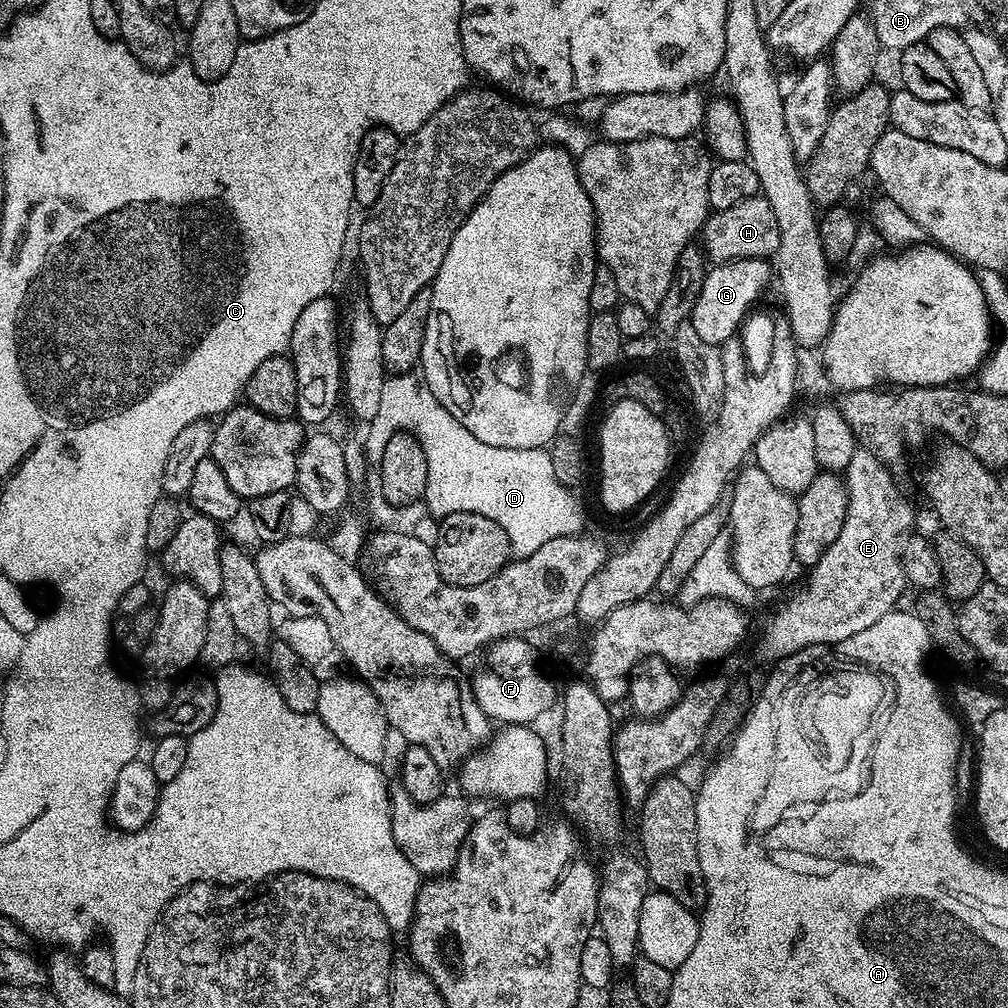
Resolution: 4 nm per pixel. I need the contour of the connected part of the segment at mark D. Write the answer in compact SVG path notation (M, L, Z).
M392 374L385 379L382 386L382 403L378 406L378 414L370 422L369 428L372 428L368 432L369 438L377 440L377 442L394 438L396 432L409 432L411 436L418 438L418 442L426 454L426 460L432 460L432 464L452 464L452 480L460 480L460 484L468 484L468 500L464 500L464 504L468 504L468 512L482 514L494 522L498 522L498 526L502 526L502 530L506 530L506 538L510 538L513 557L529 556L534 554L534 550L538 550L538 546L542 546L542 542L550 542L550 538L558 538L559 536L575 536L583 529L580 527L584 524L584 516L580 513L580 508L576 505L575 498L571 496L573 493L570 491L570 488L560 482L557 475L554 474L551 454L548 450L544 448L514 450L513 448L503 448L502 446L486 446L486 442L478 442L478 438L474 438L474 434L470 434L470 430L466 430L466 426L462 426L462 422L458 422L458 418L454 418L450 414L450 410L446 410L446 406L442 406L442 402L438 402L438 398L434 398L430 386L424 383L419 375Z

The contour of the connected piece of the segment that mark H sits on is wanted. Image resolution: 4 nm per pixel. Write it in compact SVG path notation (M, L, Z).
M763 194L746 198L730 210L712 212L704 221L702 247L705 257L713 265L725 264L731 260L762 260L770 258L778 250L778 222L774 210Z

